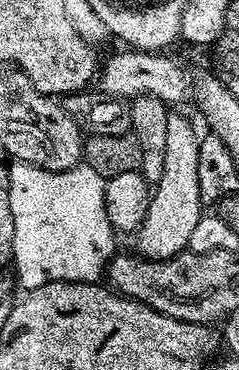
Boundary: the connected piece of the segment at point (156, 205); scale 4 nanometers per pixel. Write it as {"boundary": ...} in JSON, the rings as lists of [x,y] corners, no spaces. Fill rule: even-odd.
{"boundary":[[[185,116],[167,118],[166,157],[163,176],[149,197],[149,209],[141,227],[136,229],[136,251],[147,260],[166,260],[188,249],[191,233],[201,221],[203,205],[199,194],[199,132]]]}

